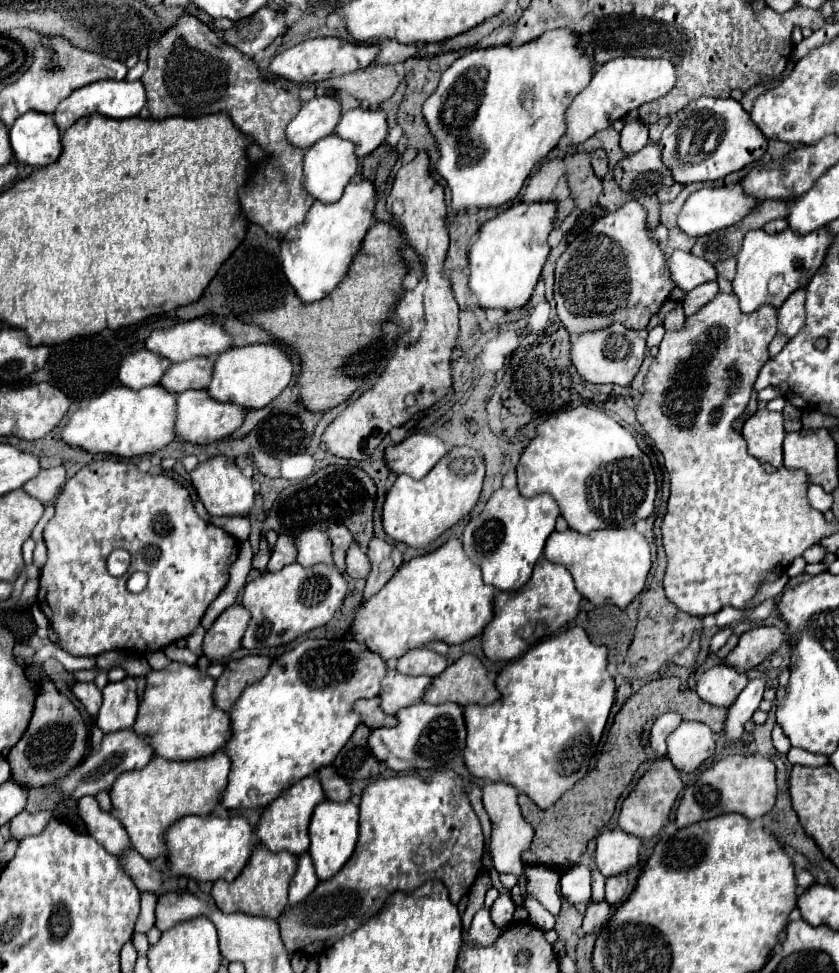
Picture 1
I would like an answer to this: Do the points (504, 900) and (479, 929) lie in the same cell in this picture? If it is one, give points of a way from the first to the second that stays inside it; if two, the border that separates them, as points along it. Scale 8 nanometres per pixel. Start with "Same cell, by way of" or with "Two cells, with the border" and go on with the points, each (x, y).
Two cells, with the border (489, 910), (492, 922), (498, 928), (505, 929)

